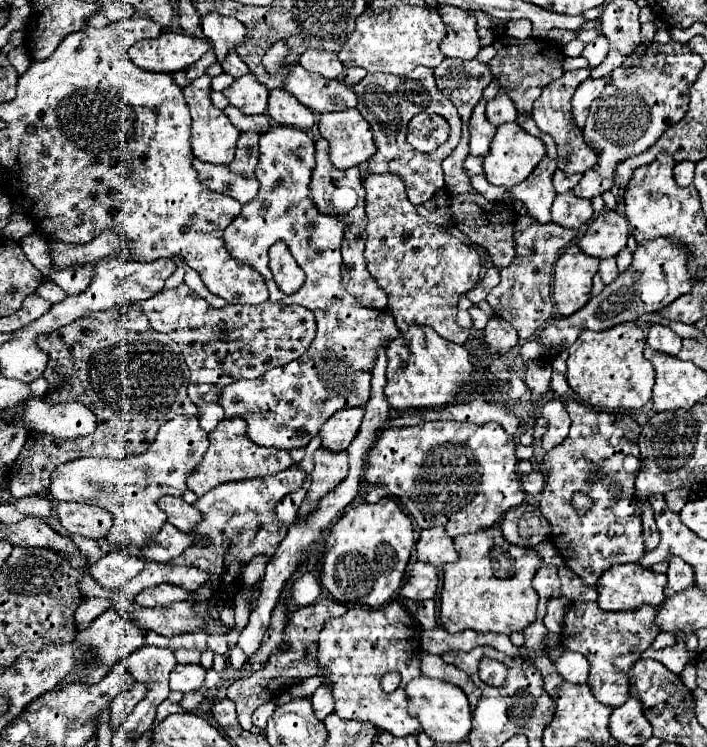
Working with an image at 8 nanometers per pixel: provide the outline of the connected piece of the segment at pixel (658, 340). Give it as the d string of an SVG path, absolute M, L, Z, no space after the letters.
M652 324L650 326L646 342L654 350L670 354L670 356L676 356L680 352L680 348L682 348L682 338L676 332L672 332L668 326L662 326L662 324Z

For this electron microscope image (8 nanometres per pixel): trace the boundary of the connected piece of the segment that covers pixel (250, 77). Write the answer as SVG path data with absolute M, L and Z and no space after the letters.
M244 74L234 80L232 86L224 90L224 96L232 106L246 114L264 114L268 102L268 90L262 86L254 74Z

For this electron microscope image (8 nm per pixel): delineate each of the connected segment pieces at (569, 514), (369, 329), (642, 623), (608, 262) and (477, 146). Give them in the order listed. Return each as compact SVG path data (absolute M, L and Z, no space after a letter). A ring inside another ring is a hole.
M564 400L570 414L570 436L546 452L544 470L548 476L546 488L540 494L540 512L552 526L552 542L562 554L566 566L580 576L586 584L596 584L598 578L614 564L640 562L644 556L642 518L634 494L634 474L624 472L622 462L626 456L638 458L640 426L626 414L598 412L576 400ZM590 472L604 474L604 480L590 484L586 478ZM632 476L632 480L630 480ZM624 478L624 480L618 480ZM574 492L584 492L592 498L594 510L578 512L572 508Z
M272 126L268 132L260 136L260 160L256 168L256 176L260 180L260 192L256 200L242 206L242 214L224 230L224 242L230 254L242 262L248 262L254 270L258 270L268 286L270 300L282 300L286 304L300 304L314 312L318 322L318 334L308 348L306 354L302 354L292 364L286 364L282 368L272 368L258 380L240 380L224 388L220 402L226 410L226 418L240 416L246 420L248 428L246 434L252 442L266 446L266 448L280 448L280 450L294 450L304 448L320 430L320 426L336 414L340 408L358 408L366 406L370 400L370 378L372 368L376 364L376 350L384 342L392 342L398 336L398 328L394 324L394 318L386 312L376 312L364 308L352 294L348 294L340 284L340 244L344 238L344 224L332 216L320 214L316 204L312 204L308 192L310 192L310 180L314 170L314 140L296 128L288 126ZM282 240L294 260L300 268L306 272L306 282L296 294L284 294L278 290L270 266L268 266L268 250L274 242Z
M572 602L564 618L562 644L568 650L584 654L590 662L588 686L598 702L610 708L618 708L628 700L628 670L636 664L646 648L652 646L656 632L656 608L642 604L634 610L624 612L606 612L600 610L596 602Z
M604 258L600 260L600 270L598 274L602 276L604 284L610 284L614 278L618 278L618 268L616 268L616 260L614 258Z
M482 98L470 118L470 154L474 156L486 156L490 150L490 142L494 138L496 126L488 122L486 118L486 100Z

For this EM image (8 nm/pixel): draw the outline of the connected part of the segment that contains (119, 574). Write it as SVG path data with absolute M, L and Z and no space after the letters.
M114 550L104 554L98 562L90 564L90 574L100 586L120 590L126 580L132 580L144 568L144 564L144 558L136 558L124 550Z

